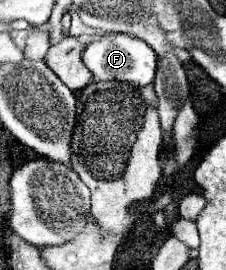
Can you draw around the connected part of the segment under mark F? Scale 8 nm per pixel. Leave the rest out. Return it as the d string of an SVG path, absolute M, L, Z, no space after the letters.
M105 34L99 42L93 42L85 48L83 60L85 66L93 72L95 80L119 80L139 88L153 84L157 72L157 54L153 52L153 48L139 38L125 34Z

